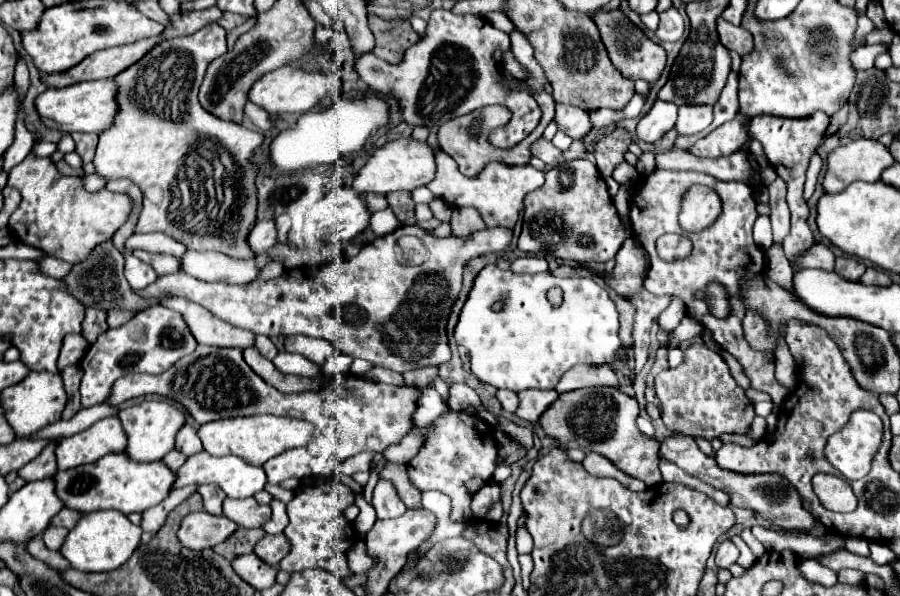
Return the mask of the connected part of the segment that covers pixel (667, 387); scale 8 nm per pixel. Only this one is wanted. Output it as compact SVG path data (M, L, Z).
M692 344L686 350L686 362L682 366L660 372L654 380L654 390L660 400L662 422L668 430L684 436L714 440L722 434L748 434L754 420L752 402L730 376L722 356L710 350L706 344Z

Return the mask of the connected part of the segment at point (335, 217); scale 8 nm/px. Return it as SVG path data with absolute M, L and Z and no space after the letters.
M332 188L320 202L316 202L308 216L306 216L306 224L304 224L304 236L306 238L318 238L324 242L344 242L344 240L352 240L354 236L358 236L360 232L364 232L370 226L370 208L368 202L354 192L354 188Z

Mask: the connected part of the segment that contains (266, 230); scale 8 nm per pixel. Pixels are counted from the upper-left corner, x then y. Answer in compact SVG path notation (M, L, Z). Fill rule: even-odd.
M260 220L260 222L256 222L256 226L250 232L248 242L250 242L250 246L252 246L252 250L256 254L272 248L278 242L276 222L274 220Z

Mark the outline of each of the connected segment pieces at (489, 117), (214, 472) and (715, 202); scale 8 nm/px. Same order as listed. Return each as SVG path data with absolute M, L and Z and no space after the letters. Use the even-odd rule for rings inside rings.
M540 94L540 108L542 108L542 120L540 124L534 128L532 136L528 136L526 140L522 140L518 144L518 148L510 148L510 150L498 150L494 148L490 142L488 142L488 134L502 126L502 124L508 124L510 120L510 112L504 108L504 106L488 106L488 108L482 108L480 112L472 112L468 116L462 116L462 118L452 118L448 120L446 124L440 126L438 130L438 142L440 142L440 148L452 156L460 168L460 172L464 176L478 176L486 164L490 162L502 162L502 164L508 164L508 166L522 166L522 164L528 164L530 158L532 158L532 152L530 152L530 146L542 136L544 128L552 122L554 118L554 100L550 94Z
M206 450L198 452L196 456L190 456L186 460L186 464L176 474L178 474L178 480L176 480L174 488L182 488L188 484L218 484L226 492L226 496L230 496L230 498L254 496L256 492L264 490L264 484L266 484L266 474L264 474L262 466L248 464L246 460L242 460L238 456L216 458L216 456L210 456Z
M692 186L690 192L684 196L684 204L678 219L680 226L686 232L700 232L700 228L710 226L722 212L722 202L718 194L706 186ZM704 194L706 194L706 206L704 206Z

